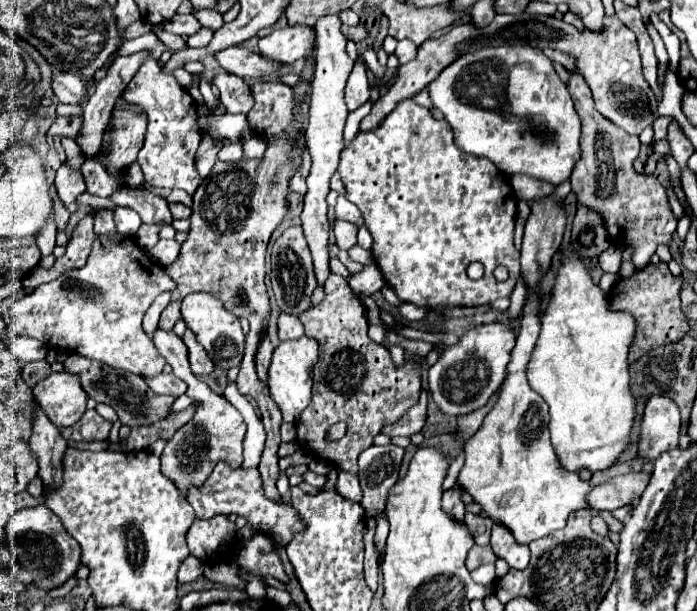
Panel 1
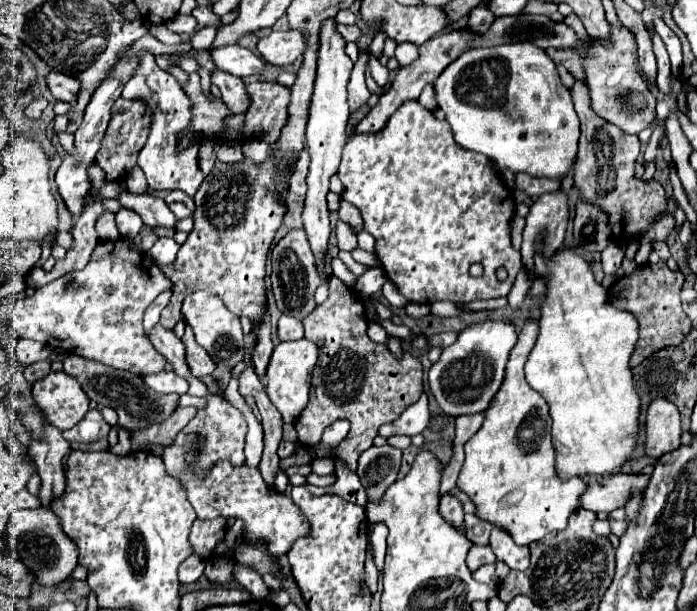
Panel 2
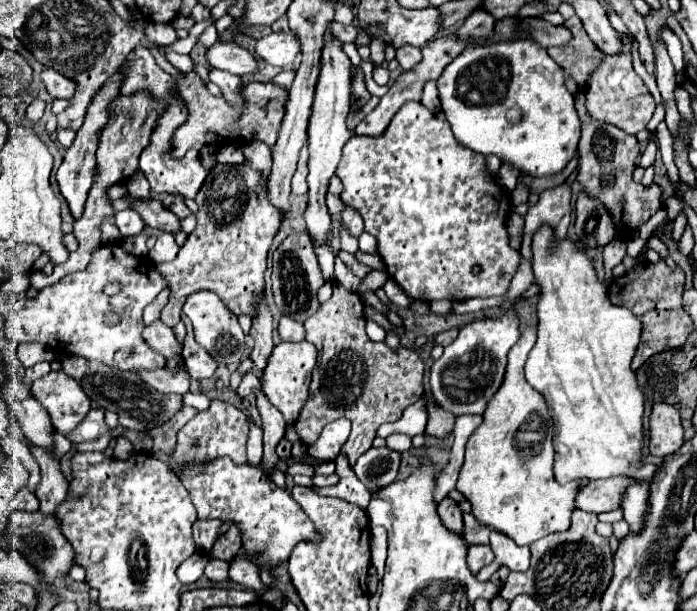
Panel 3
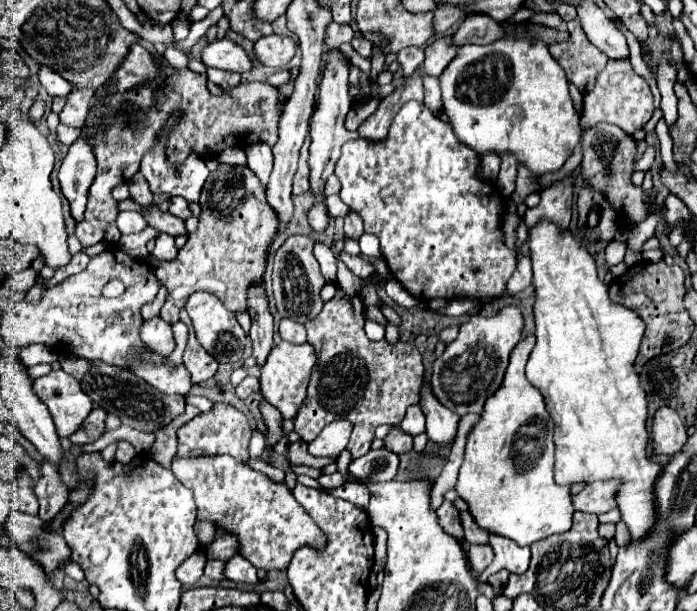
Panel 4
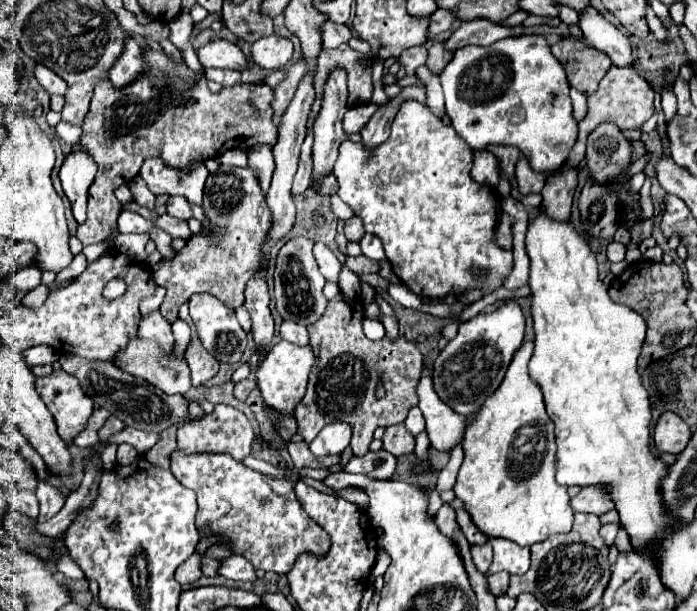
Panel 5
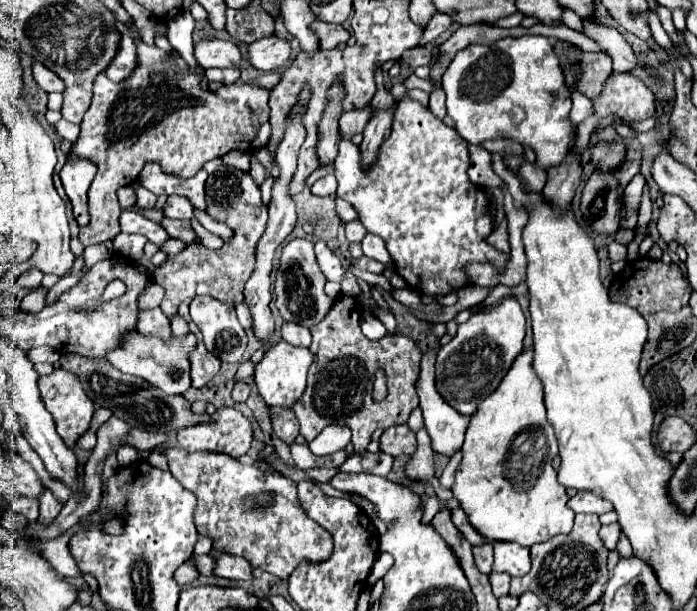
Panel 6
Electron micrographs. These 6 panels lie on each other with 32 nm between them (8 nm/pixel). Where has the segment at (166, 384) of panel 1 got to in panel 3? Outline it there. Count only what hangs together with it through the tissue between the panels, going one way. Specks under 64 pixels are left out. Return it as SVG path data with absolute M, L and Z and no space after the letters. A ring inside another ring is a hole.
M162 368L162 370L156 370L156 372L140 372L138 376L142 376L142 380L162 392L162 394L186 394L188 388L190 388L190 378L186 372L178 372L178 370L168 370L168 368Z

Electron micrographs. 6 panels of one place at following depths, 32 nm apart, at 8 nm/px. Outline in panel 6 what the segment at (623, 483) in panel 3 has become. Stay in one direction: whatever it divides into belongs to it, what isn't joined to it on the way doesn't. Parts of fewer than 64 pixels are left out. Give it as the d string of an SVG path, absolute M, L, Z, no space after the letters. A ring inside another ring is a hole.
M584 490L584 492L578 492L574 498L570 498L568 506L574 510L574 512L582 512L582 514L604 514L604 512L610 512L612 506L606 498L600 498L598 494L590 492L590 490Z

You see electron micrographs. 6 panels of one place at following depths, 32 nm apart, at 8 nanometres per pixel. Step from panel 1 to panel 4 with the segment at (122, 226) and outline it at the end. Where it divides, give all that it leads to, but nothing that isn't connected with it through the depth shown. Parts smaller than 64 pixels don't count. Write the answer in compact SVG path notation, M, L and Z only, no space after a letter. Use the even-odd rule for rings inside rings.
M120 212L116 216L116 226L120 228L122 234L134 234L134 232L142 232L148 224L140 212Z

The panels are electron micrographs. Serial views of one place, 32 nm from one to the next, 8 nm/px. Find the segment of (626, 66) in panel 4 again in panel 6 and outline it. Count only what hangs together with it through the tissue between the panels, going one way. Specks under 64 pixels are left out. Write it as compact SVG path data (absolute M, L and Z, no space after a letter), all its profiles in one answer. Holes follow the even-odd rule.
M610 72L610 76L602 84L602 92L596 98L592 98L592 110L594 110L592 116L586 118L584 122L580 122L577 126L578 141L572 153L574 156L582 156L587 150L590 132L594 132L594 128L600 124L600 120L614 118L616 122L620 122L624 126L630 126L634 122L642 122L642 120L650 118L656 112L654 110L654 94L652 94L652 90L640 78L636 78L632 72Z

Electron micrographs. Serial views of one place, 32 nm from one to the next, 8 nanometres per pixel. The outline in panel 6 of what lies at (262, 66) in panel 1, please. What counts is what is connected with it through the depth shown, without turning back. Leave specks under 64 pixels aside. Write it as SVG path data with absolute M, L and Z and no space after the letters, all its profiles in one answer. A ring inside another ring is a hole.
M206 40L194 46L194 56L202 68L240 68L242 54L234 42Z

